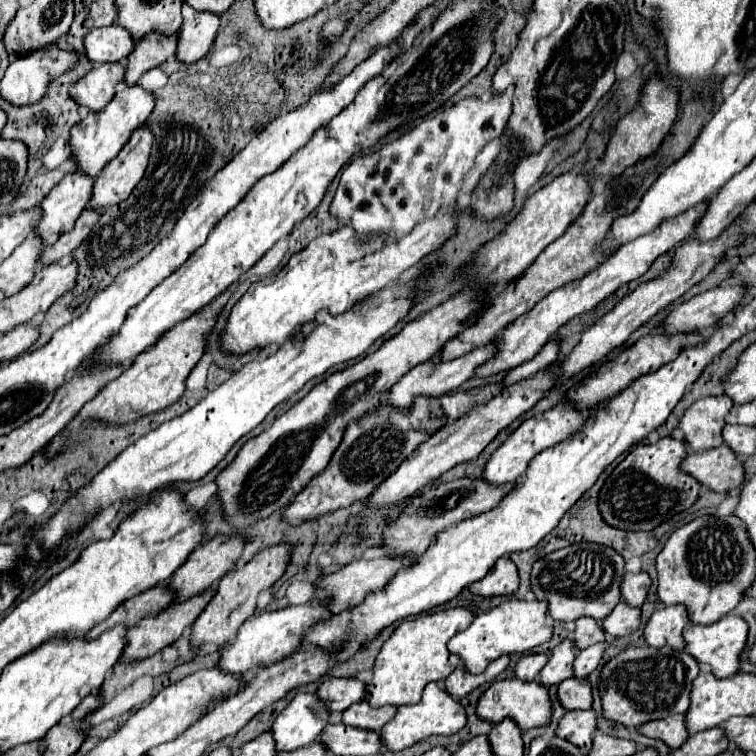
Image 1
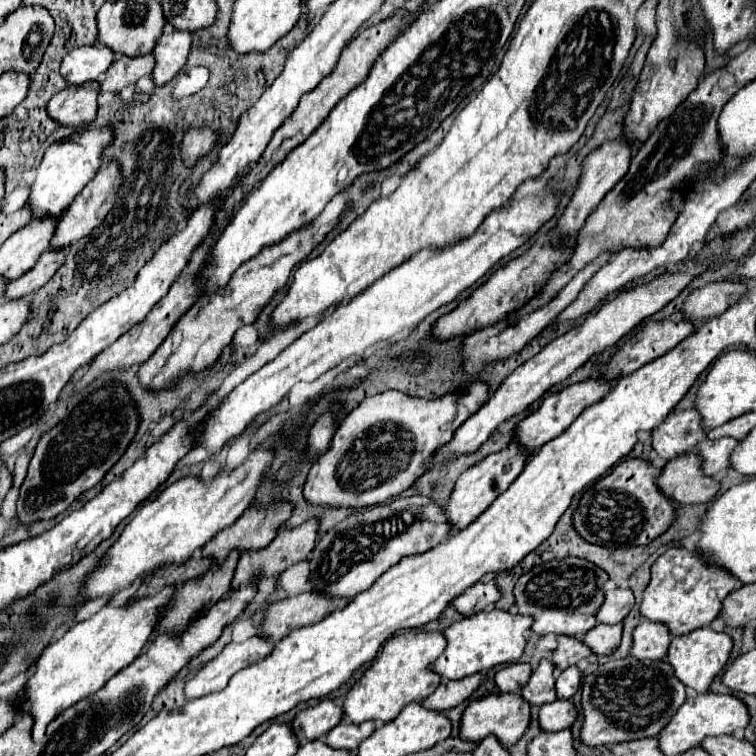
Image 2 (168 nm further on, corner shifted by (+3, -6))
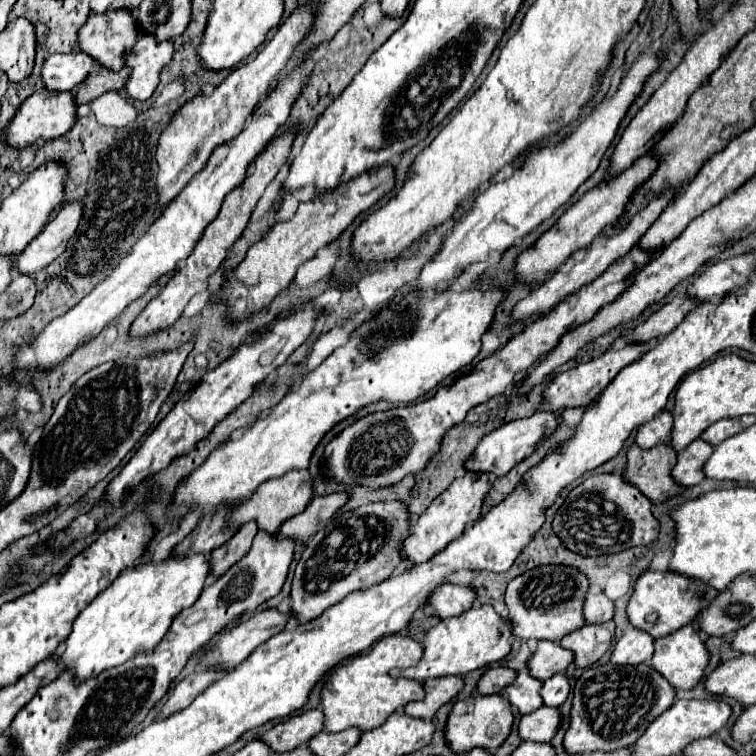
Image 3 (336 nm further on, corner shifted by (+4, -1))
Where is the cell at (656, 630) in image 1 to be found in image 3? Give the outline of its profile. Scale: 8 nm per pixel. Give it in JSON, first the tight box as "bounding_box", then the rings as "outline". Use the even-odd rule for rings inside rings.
{"bounding_box":[610,627,654,665],"outline":[[[628,627],[624,635],[618,639],[610,663],[618,663],[618,665],[646,663],[652,659],[652,645],[654,639],[648,637],[648,633],[636,627]]]}

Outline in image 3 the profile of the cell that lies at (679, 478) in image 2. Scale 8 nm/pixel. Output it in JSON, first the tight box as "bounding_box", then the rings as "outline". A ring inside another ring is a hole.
{"bounding_box":[624,445,684,503],"outline":[[[632,445],[628,449],[628,467],[624,477],[652,503],[664,503],[684,491],[672,481],[672,465],[676,465],[676,457],[678,455],[670,445],[658,445],[648,451]]]}

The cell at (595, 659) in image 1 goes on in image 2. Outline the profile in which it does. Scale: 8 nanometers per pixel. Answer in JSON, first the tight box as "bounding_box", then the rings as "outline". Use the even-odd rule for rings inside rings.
{"bounding_box":[555,666,581,700],"outline":[[[569,666],[567,670],[563,670],[557,680],[555,680],[555,692],[557,692],[557,698],[559,700],[565,700],[565,698],[571,698],[577,688],[579,688],[579,678],[581,678],[581,672],[577,666]]]}

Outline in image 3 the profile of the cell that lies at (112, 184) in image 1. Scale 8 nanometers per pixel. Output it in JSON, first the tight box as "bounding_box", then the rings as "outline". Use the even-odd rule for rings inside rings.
{"bounding_box":[16,201,84,275],"outline":[[[80,201],[64,203],[58,215],[42,229],[38,237],[34,237],[28,243],[24,253],[18,255],[16,269],[20,273],[32,275],[42,267],[50,265],[50,261],[64,251],[64,245],[68,245],[72,233],[76,233],[76,225],[82,213],[84,213],[84,205],[80,205]]]}

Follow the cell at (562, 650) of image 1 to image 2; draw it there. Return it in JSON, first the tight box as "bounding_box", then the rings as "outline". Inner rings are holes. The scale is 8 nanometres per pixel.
{"bounding_box":[521,660,555,706],"outline":[[[541,660],[539,666],[533,670],[529,682],[521,688],[521,696],[531,704],[531,706],[541,706],[547,702],[555,700],[553,694],[553,664],[549,660]]]}

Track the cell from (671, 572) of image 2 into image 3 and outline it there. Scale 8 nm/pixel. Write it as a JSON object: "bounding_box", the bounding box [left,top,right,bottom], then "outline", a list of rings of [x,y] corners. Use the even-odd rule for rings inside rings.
{"bounding_box":[626,569,718,639],"outline":[[[648,569],[644,575],[638,577],[626,613],[634,627],[648,631],[654,639],[658,639],[692,623],[712,603],[716,595],[718,591],[704,585],[704,581],[692,581],[690,577],[680,577],[680,573],[672,571]]]}

